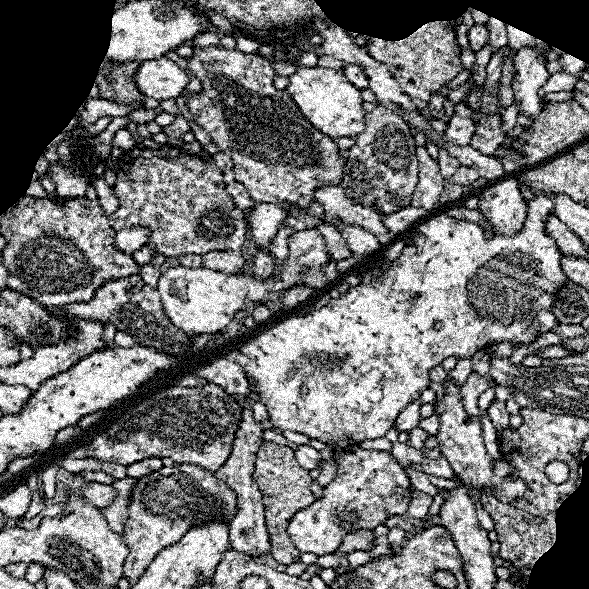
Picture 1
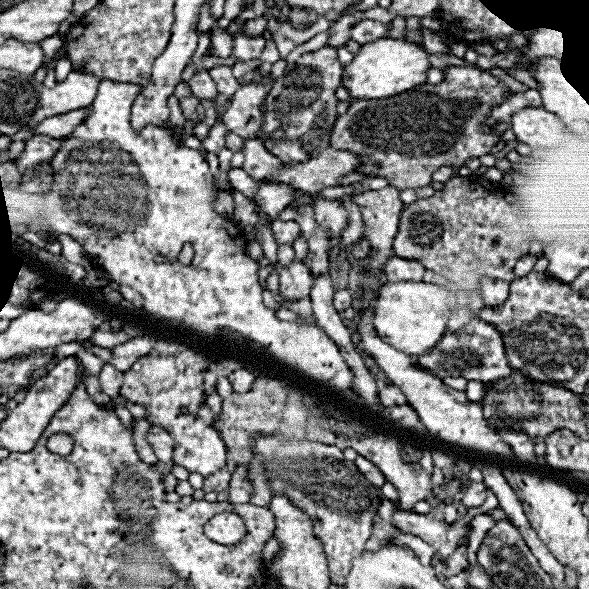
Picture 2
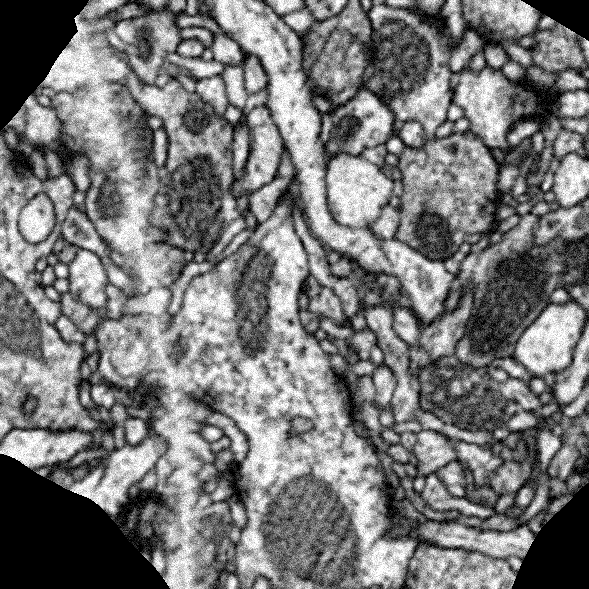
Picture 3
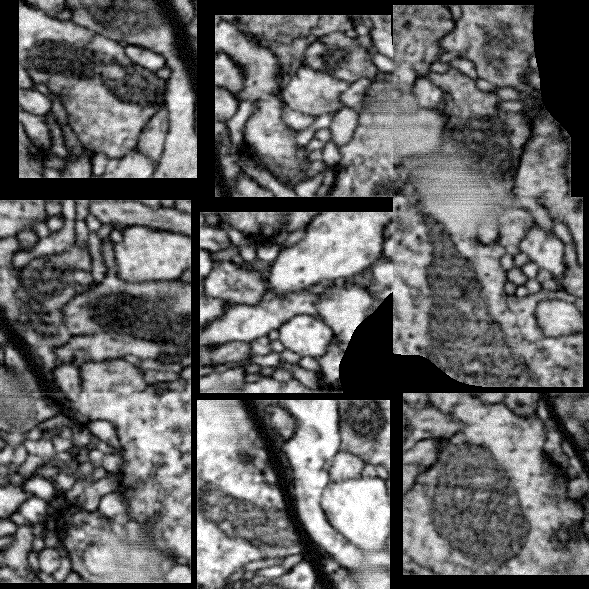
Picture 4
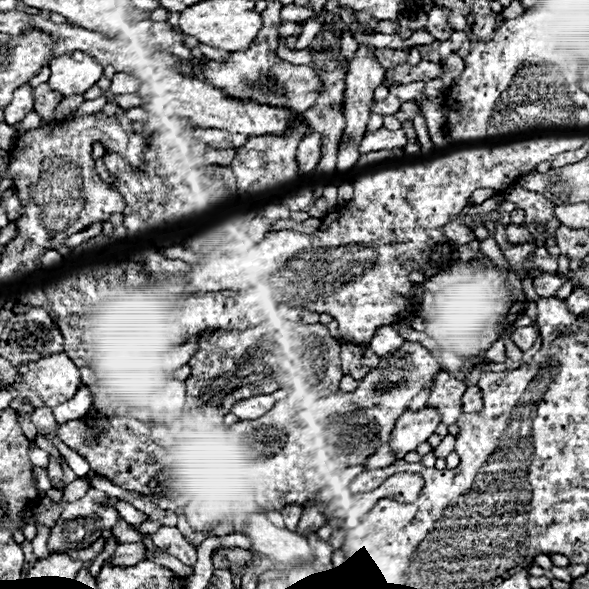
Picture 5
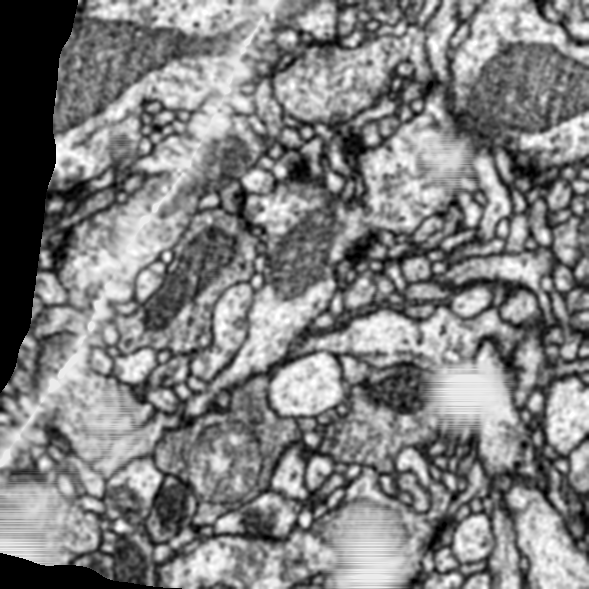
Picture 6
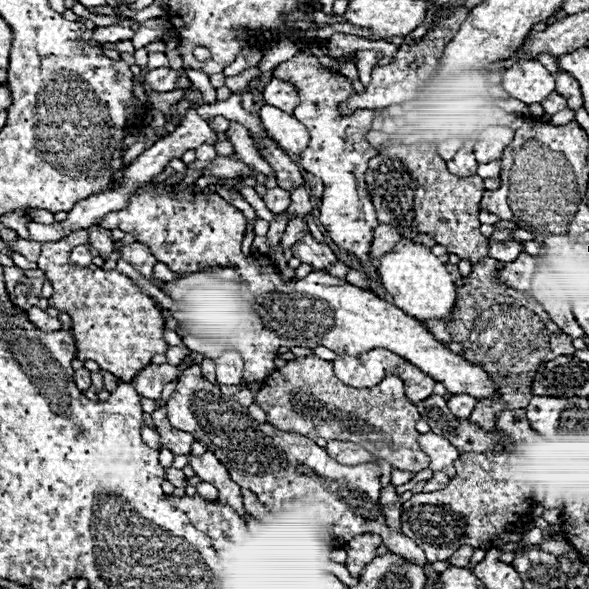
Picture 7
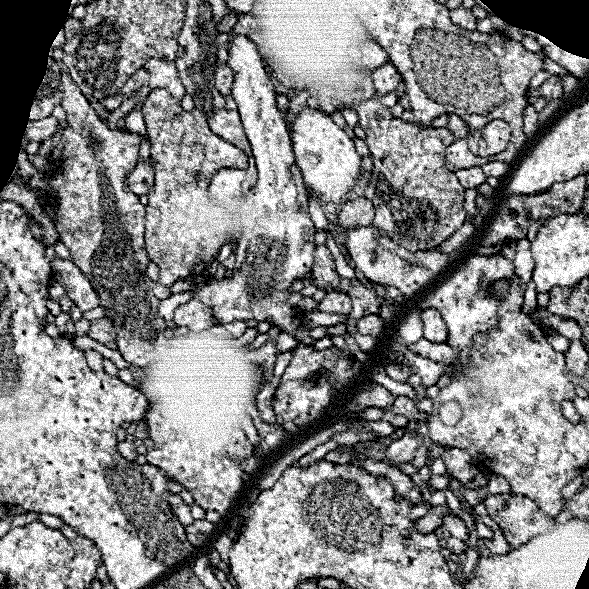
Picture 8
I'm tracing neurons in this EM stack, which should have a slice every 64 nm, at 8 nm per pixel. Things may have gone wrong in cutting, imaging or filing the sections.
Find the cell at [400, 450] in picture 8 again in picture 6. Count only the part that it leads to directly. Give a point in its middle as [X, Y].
[559, 192]

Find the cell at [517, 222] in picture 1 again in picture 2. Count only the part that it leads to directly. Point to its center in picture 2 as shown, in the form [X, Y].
[152, 107]

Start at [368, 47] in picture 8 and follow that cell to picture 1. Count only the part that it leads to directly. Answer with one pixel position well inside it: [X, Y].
[130, 305]

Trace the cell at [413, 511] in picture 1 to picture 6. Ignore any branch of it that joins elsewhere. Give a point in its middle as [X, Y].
[286, 39]

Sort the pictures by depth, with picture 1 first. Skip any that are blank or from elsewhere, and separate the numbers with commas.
1, 2, 3, 4, 5, 6, 7, 8

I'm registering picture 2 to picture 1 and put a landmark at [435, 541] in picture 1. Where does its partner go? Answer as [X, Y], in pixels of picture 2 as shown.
[82, 412]

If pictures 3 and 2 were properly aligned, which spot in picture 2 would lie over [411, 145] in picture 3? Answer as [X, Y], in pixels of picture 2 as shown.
[485, 290]

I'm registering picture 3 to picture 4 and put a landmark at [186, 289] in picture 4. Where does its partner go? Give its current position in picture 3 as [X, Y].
[542, 289]

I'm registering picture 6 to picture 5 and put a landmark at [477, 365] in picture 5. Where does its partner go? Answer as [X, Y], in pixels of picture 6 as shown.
[251, 81]

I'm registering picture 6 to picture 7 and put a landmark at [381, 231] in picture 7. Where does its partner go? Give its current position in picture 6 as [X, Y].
[359, 364]

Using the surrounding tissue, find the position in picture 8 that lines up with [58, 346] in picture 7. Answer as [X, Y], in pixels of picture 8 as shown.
[157, 484]

